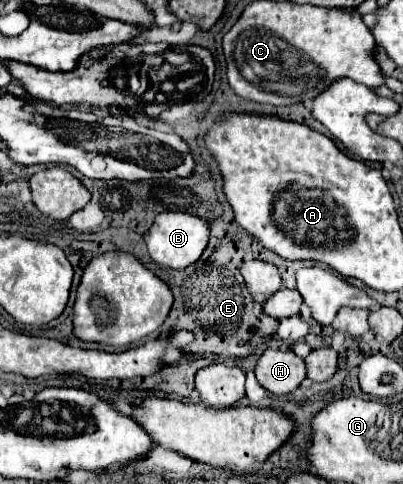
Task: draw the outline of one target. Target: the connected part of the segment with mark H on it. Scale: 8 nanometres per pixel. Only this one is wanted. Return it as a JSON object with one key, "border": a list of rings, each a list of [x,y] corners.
{"border":[[[265,349],[255,365],[255,377],[273,395],[295,391],[305,379],[305,363],[293,351]]]}

